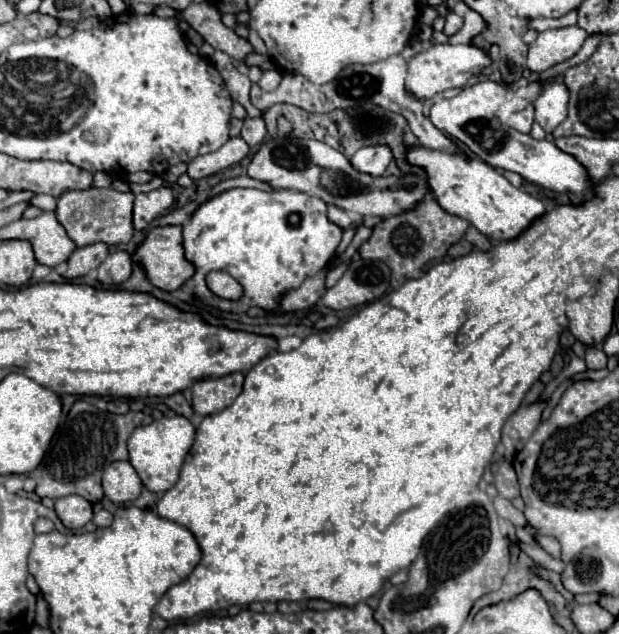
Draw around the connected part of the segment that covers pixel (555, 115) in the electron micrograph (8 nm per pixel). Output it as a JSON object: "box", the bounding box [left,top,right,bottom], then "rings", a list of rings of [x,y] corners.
{"box":[536,82,568,134],"rings":[[[562,82],[548,84],[542,94],[536,98],[536,122],[544,128],[546,134],[552,134],[554,128],[566,118],[568,106],[568,92]]]}

